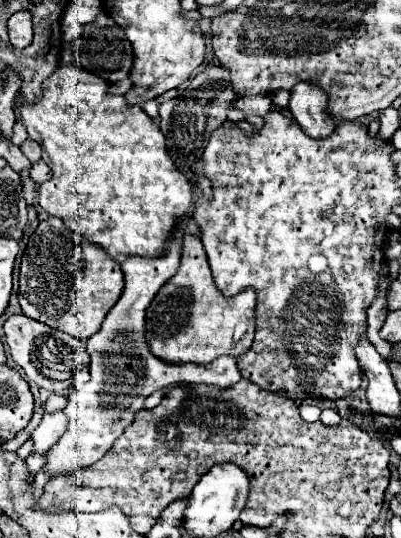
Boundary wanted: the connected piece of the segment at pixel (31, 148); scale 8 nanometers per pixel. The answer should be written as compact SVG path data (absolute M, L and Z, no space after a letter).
M28 139L22 147L20 147L22 151L24 151L24 155L30 159L30 163L38 163L40 161L40 155L42 155L42 149L40 149L40 145L36 143L36 141L32 141L32 139Z

